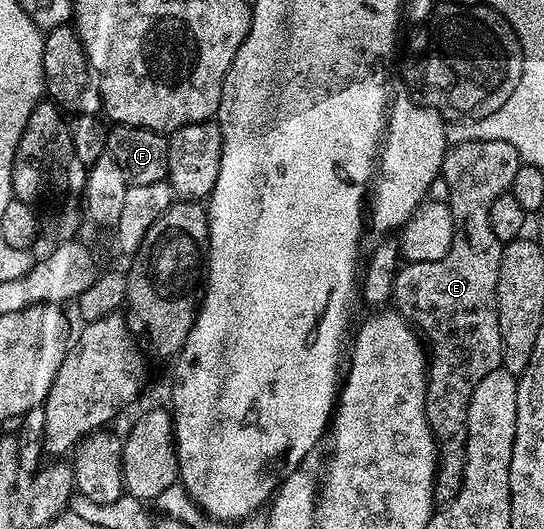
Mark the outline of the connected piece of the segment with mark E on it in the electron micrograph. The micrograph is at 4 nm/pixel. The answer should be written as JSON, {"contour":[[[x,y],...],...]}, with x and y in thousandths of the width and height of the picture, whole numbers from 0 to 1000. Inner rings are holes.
{"contour":[[[853,267],[833,272],[813,306],[811,336],[820,338],[827,359],[824,382],[836,414],[836,448],[820,484],[805,493],[748,495],[721,520],[721,573],[730,588],[754,609],[787,650],[787,707],[783,713],[783,786],[787,803],[805,839],[805,892],[798,898],[800,953],[829,951],[846,932],[853,909],[857,870],[857,805],[860,766],[868,743],[897,705],[923,694],[923,639],[915,605],[915,526],[925,459],[904,440],[904,388],[921,369],[936,363],[949,335],[956,302],[949,282],[934,267]]]}

